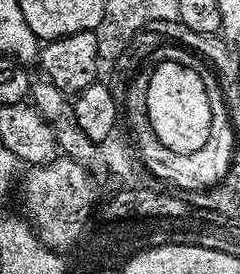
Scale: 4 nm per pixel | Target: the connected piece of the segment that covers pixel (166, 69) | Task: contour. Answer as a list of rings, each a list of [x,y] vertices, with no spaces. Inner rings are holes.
[[[161,60],[152,66],[150,86],[147,87],[147,113],[150,115],[151,127],[159,142],[171,151],[193,152],[198,151],[203,143],[206,143],[211,130],[211,101],[207,97],[209,85],[189,65],[184,65],[184,60]]]

